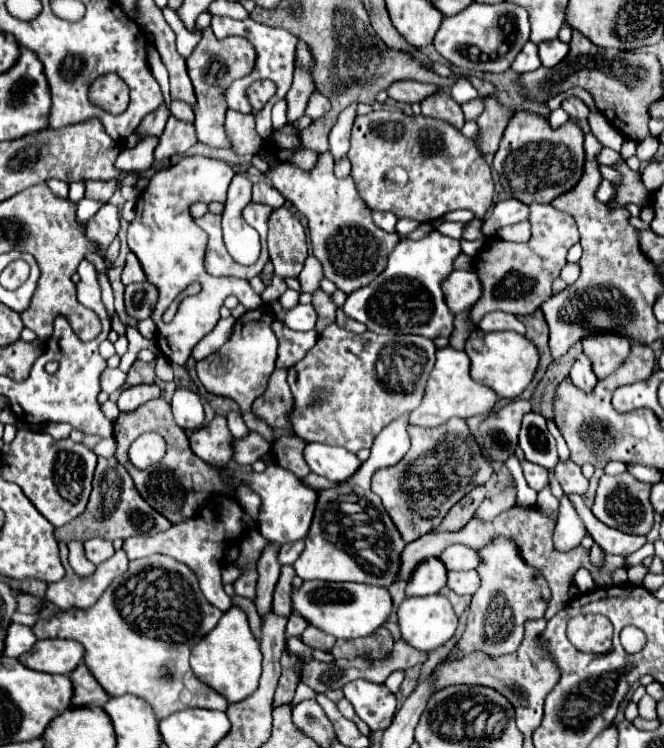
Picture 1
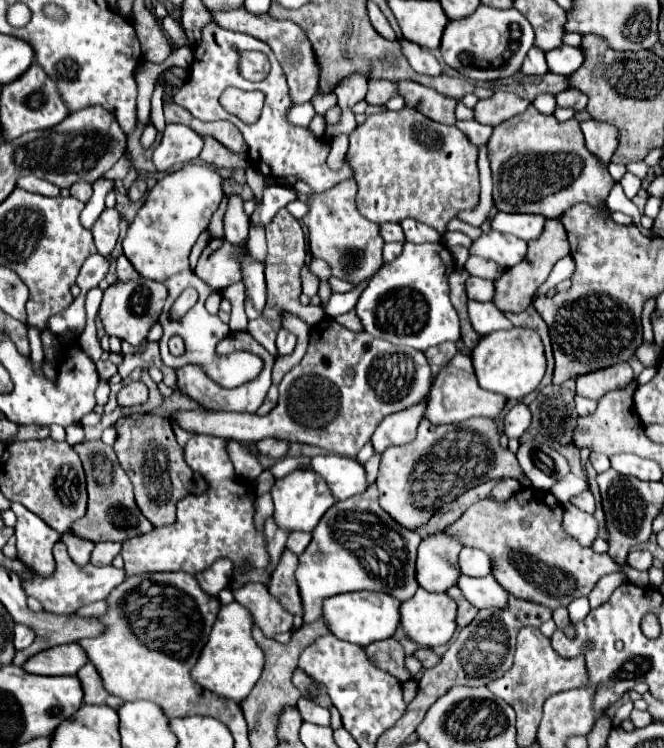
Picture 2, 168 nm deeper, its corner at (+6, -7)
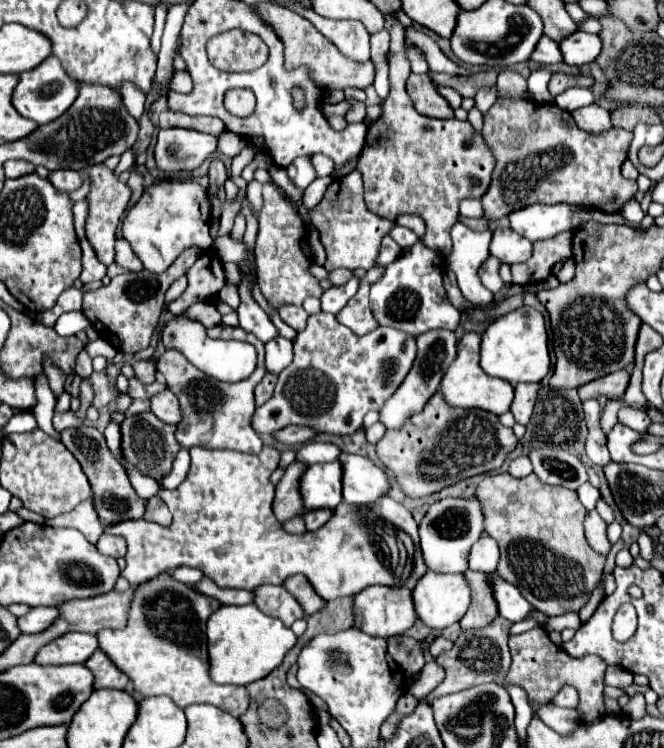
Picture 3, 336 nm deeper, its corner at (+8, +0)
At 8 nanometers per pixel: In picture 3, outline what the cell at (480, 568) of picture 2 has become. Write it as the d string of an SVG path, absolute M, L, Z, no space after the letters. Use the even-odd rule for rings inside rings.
M482 534L482 538L470 548L470 556L468 556L468 562L470 562L470 570L478 570L478 572L494 572L496 566L498 566L498 544Z

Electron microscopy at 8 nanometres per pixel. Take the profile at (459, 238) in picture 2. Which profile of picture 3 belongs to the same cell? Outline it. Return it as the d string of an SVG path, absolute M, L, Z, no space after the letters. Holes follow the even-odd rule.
M460 222L452 226L454 246L452 246L452 254L446 260L446 266L456 274L462 296L474 306L494 302L494 294L490 294L490 290L486 290L480 278L476 276L478 266L490 256L488 252L490 238L492 238L490 230L474 232Z

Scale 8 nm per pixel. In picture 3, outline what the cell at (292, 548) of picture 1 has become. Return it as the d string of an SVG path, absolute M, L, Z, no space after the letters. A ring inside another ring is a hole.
M308 510L304 514L304 522L306 522L306 530L312 532L312 530L318 530L320 526L324 526L330 518L332 510Z

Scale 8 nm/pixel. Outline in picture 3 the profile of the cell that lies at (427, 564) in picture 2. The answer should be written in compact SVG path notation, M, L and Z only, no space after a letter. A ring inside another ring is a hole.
M444 498L420 522L420 546L426 566L438 574L462 574L468 568L468 550L482 536L484 518L476 498Z

